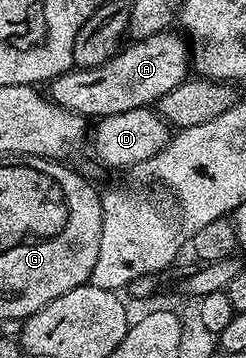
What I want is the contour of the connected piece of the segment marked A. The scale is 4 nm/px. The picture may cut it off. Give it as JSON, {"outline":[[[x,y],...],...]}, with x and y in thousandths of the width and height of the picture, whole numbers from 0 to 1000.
{"outline":[[[679,81],[565,120],[533,117],[500,128],[476,154],[386,187],[321,187],[264,209],[232,209],[195,235],[199,274],[260,307],[305,310],[337,327],[520,316],[520,304],[638,291],[683,249],[715,249],[715,237],[764,215],[760,117],[736,95],[703,98],[699,89]]]}

